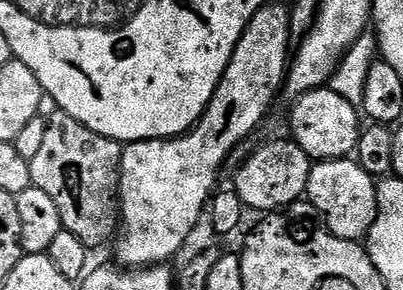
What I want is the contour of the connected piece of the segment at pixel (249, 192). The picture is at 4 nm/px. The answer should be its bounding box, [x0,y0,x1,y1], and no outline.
[233,140,313,214]

